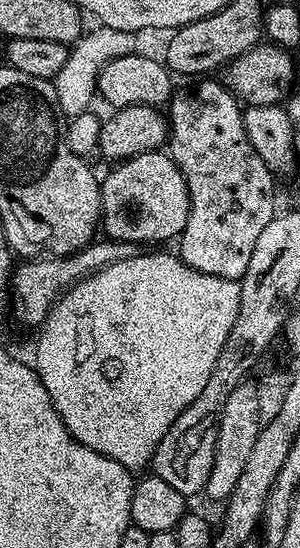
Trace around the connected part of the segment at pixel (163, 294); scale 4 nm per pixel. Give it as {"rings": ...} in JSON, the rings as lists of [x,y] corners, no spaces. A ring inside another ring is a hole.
{"rings":[[[143,251],[138,255],[123,255],[120,256],[112,265],[105,267],[101,271],[91,273],[84,281],[79,281],[76,285],[71,286],[58,301],[55,306],[49,311],[49,315],[44,319],[41,328],[38,330],[39,342],[35,345],[35,361],[33,360],[33,368],[38,373],[41,383],[45,383],[45,391],[49,395],[49,399],[53,399],[53,407],[57,407],[57,415],[61,415],[61,419],[65,423],[65,427],[70,431],[75,438],[81,443],[85,443],[85,447],[89,447],[93,451],[97,451],[101,455],[105,455],[109,459],[113,459],[117,463],[121,463],[127,469],[138,471],[138,469],[147,469],[152,464],[152,457],[154,451],[162,437],[170,427],[173,426],[174,421],[179,418],[181,411],[185,411],[185,407],[189,407],[189,403],[193,403],[193,399],[197,399],[197,395],[201,395],[205,383],[209,383],[209,375],[213,372],[213,363],[217,363],[217,355],[221,355],[221,347],[225,347],[225,339],[229,339],[229,331],[233,331],[233,323],[237,319],[237,311],[241,303],[241,291],[239,290],[239,281],[233,279],[221,279],[217,275],[207,275],[205,271],[197,271],[193,267],[186,265],[174,252],[171,253],[151,253],[155,251]]]}

